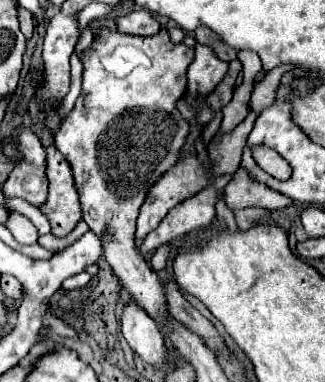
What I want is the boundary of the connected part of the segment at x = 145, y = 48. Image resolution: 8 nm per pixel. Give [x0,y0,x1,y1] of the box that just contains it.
[55,28,193,314]

